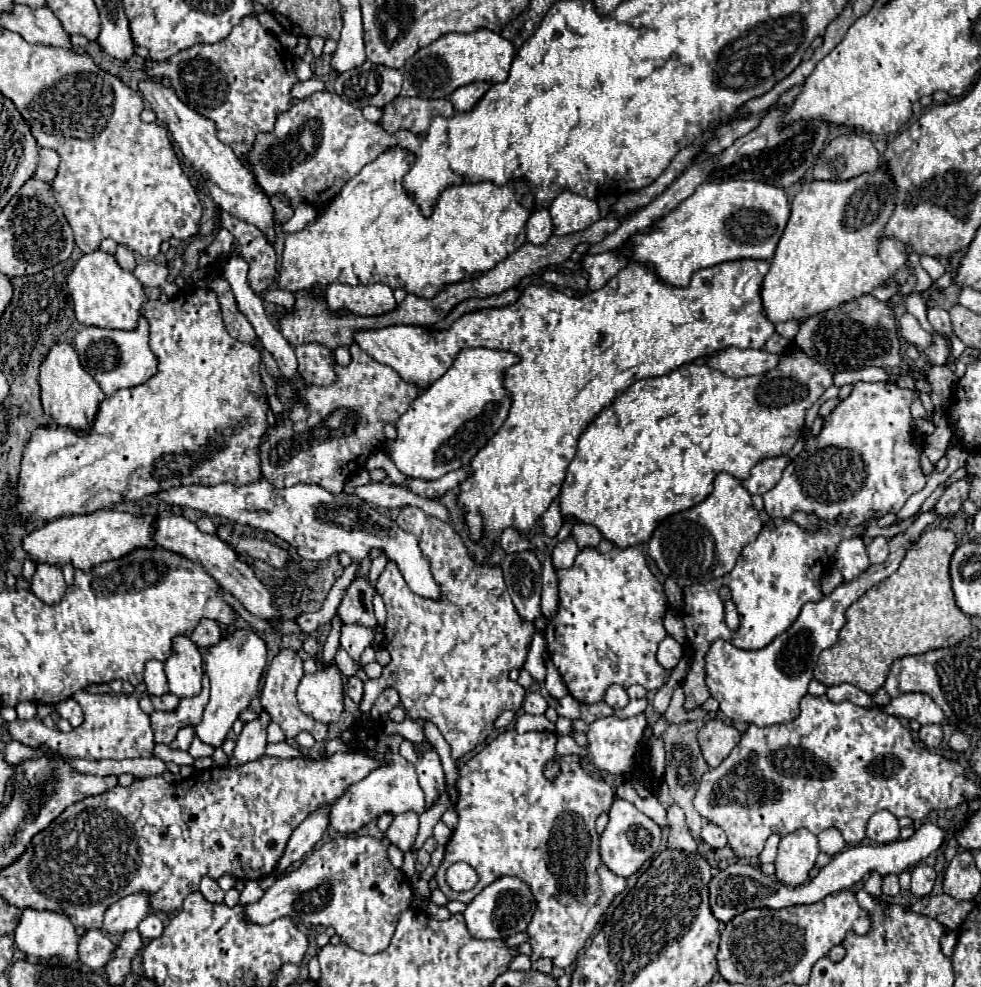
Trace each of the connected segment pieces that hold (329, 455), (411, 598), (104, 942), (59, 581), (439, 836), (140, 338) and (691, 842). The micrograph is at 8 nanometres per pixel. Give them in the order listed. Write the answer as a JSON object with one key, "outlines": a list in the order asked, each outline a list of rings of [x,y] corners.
{"outlines":[[[[357,344],[349,346],[351,364],[335,366],[337,382],[331,386],[303,386],[299,390],[299,398],[305,398],[307,404],[301,404],[295,398],[295,406],[289,414],[277,418],[277,428],[267,428],[265,440],[261,444],[261,472],[263,478],[269,480],[277,488],[295,486],[295,484],[317,484],[331,494],[341,494],[343,484],[351,472],[361,468],[361,460],[365,462],[377,450],[377,446],[385,444],[383,428],[385,424],[395,424],[397,418],[409,408],[409,404],[419,396],[419,388],[411,382],[405,382],[393,368],[379,364],[371,356],[367,356]]],[[[405,506],[397,516],[397,526],[405,532],[417,536],[421,552],[429,558],[433,580],[441,586],[441,598],[431,600],[419,594],[413,594],[407,582],[401,578],[395,562],[387,562],[385,570],[377,580],[377,592],[383,596],[387,606],[387,622],[385,622],[385,648],[391,654],[391,662],[383,668],[383,674],[377,680],[367,680],[363,700],[359,704],[361,712],[369,712],[385,688],[395,688],[401,696],[401,704],[405,712],[413,720],[429,720],[433,722],[443,738],[451,746],[453,760],[461,758],[469,750],[473,750],[479,742],[485,742],[489,734],[495,730],[495,720],[501,712],[511,710],[517,712],[523,704],[525,690],[509,680],[509,672],[513,668],[521,668],[525,664],[531,640],[533,640],[533,624],[523,620],[507,592],[503,582],[503,572],[499,566],[477,564],[469,550],[465,548],[461,536],[443,520],[425,514],[421,508]]],[[[87,930],[79,938],[79,960],[91,970],[99,970],[107,964],[115,950],[115,944],[101,930]]],[[[37,564],[35,576],[31,580],[31,590],[39,600],[43,600],[45,604],[55,604],[63,598],[65,588],[67,584],[63,580],[63,572],[59,566]]],[[[441,820],[436,824],[433,829],[433,838],[437,841],[438,845],[445,846],[452,835],[452,830],[449,829]]],[[[141,318],[139,326],[131,332],[103,330],[97,326],[83,328],[77,332],[73,346],[79,354],[81,366],[95,378],[107,398],[121,388],[133,388],[147,382],[157,372],[157,358],[149,348],[149,326],[145,318]]],[[[671,806],[669,810],[669,818],[671,814],[677,814],[675,822],[671,820],[671,830],[669,830],[669,838],[667,838],[667,848],[681,848],[681,850],[687,850],[687,852],[693,852],[697,850],[697,840],[691,836],[687,824],[685,824],[685,818],[683,818],[683,812],[677,808],[677,806]]]]}

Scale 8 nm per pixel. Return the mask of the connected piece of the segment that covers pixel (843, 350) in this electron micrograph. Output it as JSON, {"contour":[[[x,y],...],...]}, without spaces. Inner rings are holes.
{"contour":[[[865,294],[859,300],[843,302],[837,308],[831,308],[827,312],[809,316],[801,328],[799,334],[793,340],[807,356],[813,360],[827,364],[829,354],[829,370],[833,374],[837,372],[853,372],[863,370],[869,366],[883,366],[883,368],[901,368],[905,372],[911,372],[911,366],[901,356],[901,344],[899,344],[899,328],[895,320],[895,312],[889,306],[889,302],[877,300],[873,294]]]}

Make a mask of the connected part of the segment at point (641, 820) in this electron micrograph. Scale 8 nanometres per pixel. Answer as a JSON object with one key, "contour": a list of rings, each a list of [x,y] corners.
{"contour":[[[615,798],[609,810],[609,822],[599,840],[599,854],[603,864],[617,876],[635,874],[647,860],[651,860],[661,850],[661,828],[643,812],[639,812],[631,802]]]}

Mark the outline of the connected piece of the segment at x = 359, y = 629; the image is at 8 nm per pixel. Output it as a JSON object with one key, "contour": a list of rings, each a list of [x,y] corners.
{"contour":[[[343,626],[341,628],[341,646],[347,650],[347,654],[363,668],[361,652],[373,642],[375,632],[365,626]]]}

